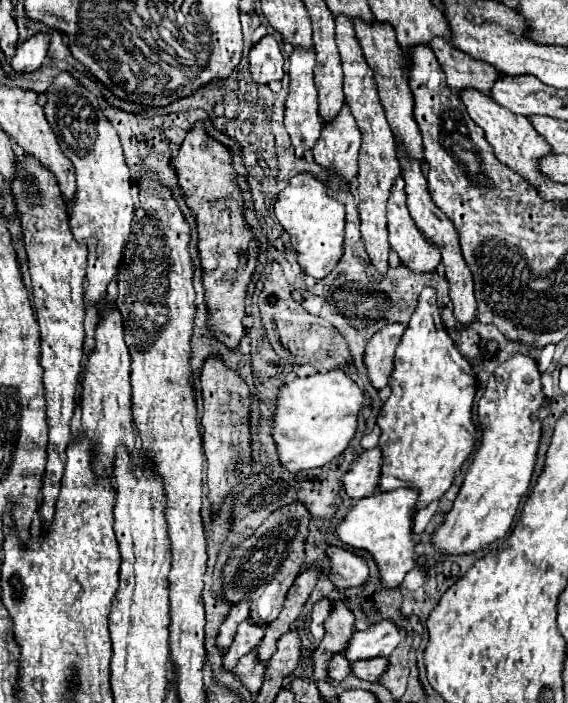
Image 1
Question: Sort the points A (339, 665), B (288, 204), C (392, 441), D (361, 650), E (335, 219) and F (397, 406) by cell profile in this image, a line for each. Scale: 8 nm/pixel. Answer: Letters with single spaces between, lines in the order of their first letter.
A
B E
C F
D

